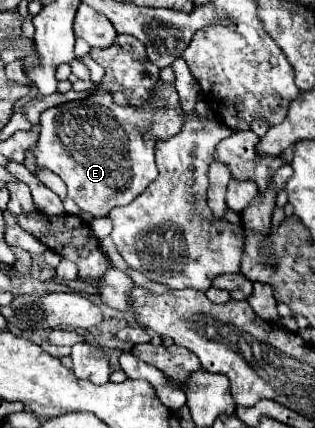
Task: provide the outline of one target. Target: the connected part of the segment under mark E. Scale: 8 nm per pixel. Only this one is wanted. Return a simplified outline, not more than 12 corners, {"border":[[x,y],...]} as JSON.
{"border":[[106,91],[40,115],[36,161],[90,217],[158,169],[150,115]]}

